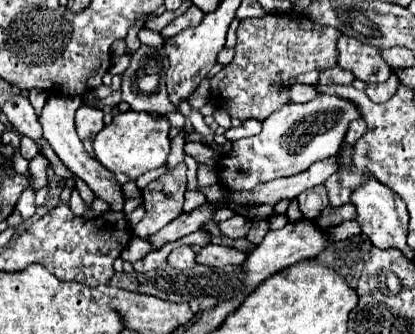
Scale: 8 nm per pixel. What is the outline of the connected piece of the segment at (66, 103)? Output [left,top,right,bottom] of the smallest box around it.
[41,95,125,215]

